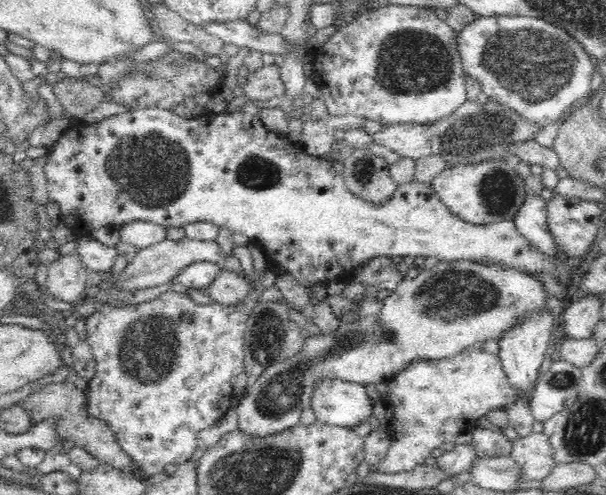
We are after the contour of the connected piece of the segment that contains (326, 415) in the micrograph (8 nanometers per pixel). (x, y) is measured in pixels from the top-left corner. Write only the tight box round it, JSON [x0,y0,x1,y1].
[310,380,374,429]

